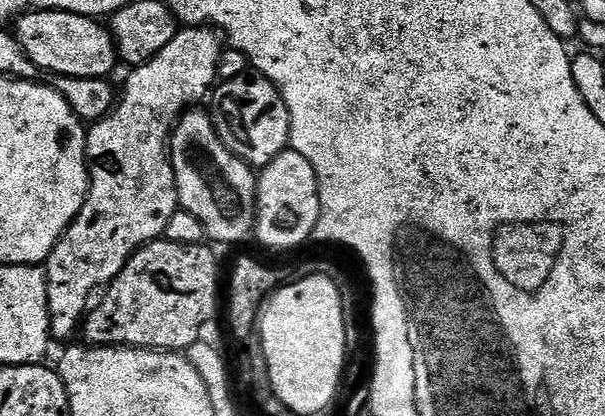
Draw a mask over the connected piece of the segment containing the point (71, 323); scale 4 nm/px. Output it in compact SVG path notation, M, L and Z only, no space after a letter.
M194 27L179 28L172 43L168 43L164 51L129 70L130 78L126 81L126 90L123 93L121 90L120 100L106 116L89 126L86 160L90 167L90 189L86 192L86 202L78 218L66 228L66 233L50 253L50 258L44 262L50 336L55 342L66 341L73 333L79 332L95 294L118 278L120 271L142 246L159 240L165 234L168 219L172 219L174 212L180 208L176 179L170 166L168 138L174 122L191 107L197 106L194 105L197 101L205 97L207 100L218 81L218 64L224 51L224 41L221 36L213 37L206 32L210 31L199 31Z

